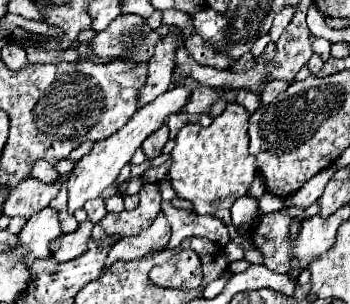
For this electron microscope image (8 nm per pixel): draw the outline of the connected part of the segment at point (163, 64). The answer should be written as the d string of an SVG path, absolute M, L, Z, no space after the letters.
M174 27L174 31L162 37L158 47L154 47L154 59L148 63L148 81L138 97L140 107L152 103L158 95L168 91L174 73L174 47L178 47L178 43L184 39L186 31L182 27Z

